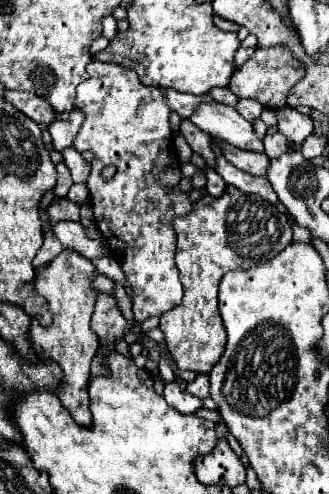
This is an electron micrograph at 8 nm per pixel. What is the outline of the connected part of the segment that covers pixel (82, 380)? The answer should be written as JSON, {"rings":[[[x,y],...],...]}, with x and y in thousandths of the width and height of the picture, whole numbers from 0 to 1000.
{"rings":[[[191,506],[143,543],[125,543],[112,551],[112,591],[131,603],[143,603],[149,628],[161,636],[161,656],[149,664],[131,664],[112,648],[100,648],[94,680],[88,680],[100,700],[137,717],[137,729],[161,729],[167,737],[185,741],[198,765],[185,773],[173,802],[185,818],[210,830],[216,846],[246,862],[277,862],[264,773],[277,761],[271,753],[277,729],[301,704],[301,684],[271,664],[289,603],[295,603],[295,591],[277,583],[289,555],[295,555],[289,538],[264,522],[216,506]]]}

